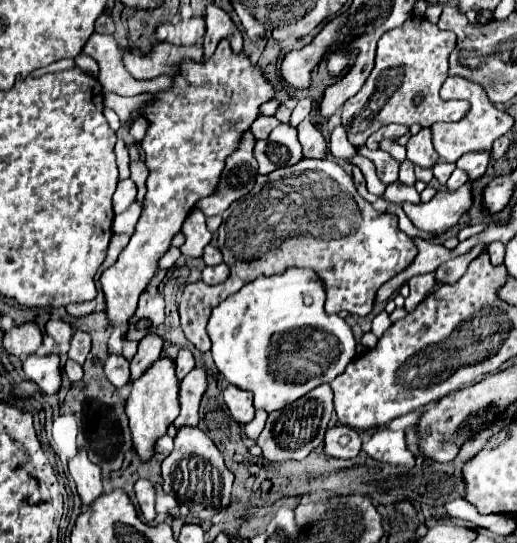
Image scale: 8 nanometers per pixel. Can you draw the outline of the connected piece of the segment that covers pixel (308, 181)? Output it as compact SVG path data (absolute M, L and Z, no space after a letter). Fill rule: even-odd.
M306 158L294 166L258 176L254 188L240 200L248 202L246 214L228 218L226 210L218 230L218 248L230 266L230 278L216 286L200 280L186 284L180 296L178 312L182 330L200 352L208 352L212 346L206 334L212 308L262 274L280 274L288 266L312 268L326 286L328 314L346 310L356 316L368 316L378 288L408 268L418 254L414 240L398 228L398 216L374 210L356 192L352 176L332 160ZM286 198L330 198L330 202L286 202ZM228 226L238 234L232 234L232 240L228 240Z

